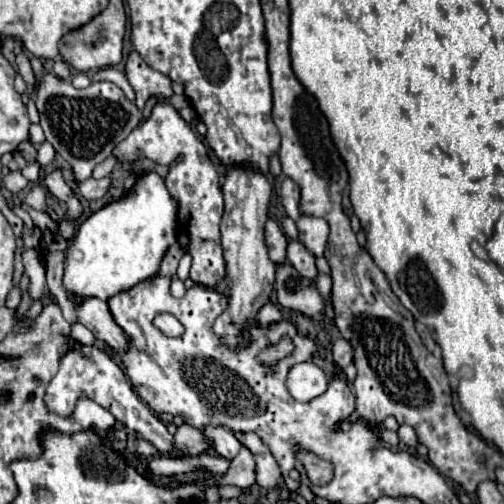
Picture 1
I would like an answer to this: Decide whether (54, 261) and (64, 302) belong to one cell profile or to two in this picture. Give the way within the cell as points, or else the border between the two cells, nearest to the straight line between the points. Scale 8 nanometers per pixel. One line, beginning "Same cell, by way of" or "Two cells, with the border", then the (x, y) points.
Same cell, by way of (50, 281)

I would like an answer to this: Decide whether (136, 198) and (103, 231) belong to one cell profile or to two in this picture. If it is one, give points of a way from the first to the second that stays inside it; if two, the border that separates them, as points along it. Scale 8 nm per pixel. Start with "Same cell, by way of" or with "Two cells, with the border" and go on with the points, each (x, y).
Same cell, by way of (128, 222)

